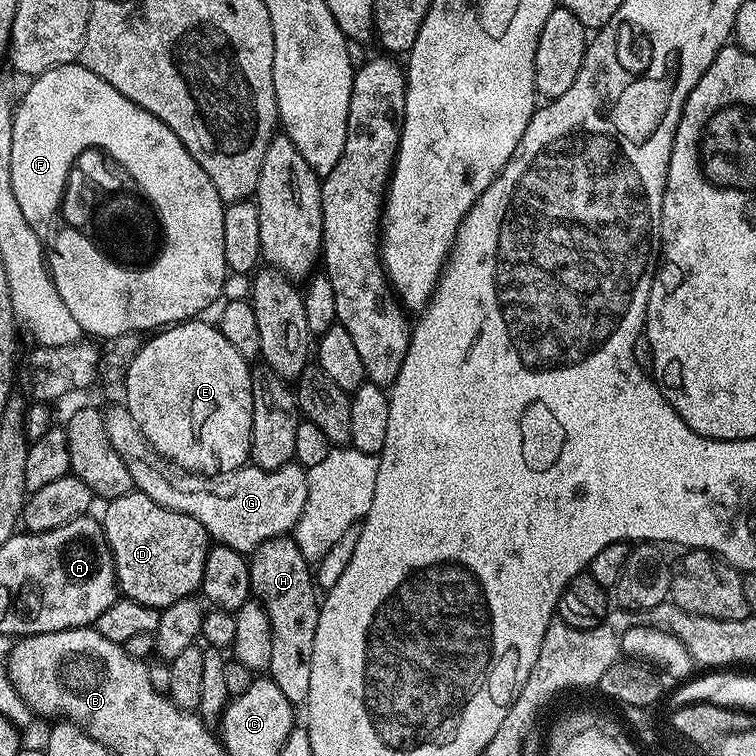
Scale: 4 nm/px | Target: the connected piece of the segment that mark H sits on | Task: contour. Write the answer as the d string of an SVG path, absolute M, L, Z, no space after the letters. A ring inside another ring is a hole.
M291 535L279 536L273 540L262 542L250 556L252 569L252 590L255 599L264 605L266 614L272 623L272 645L270 646L270 662L267 675L286 694L286 698L294 706L307 705L310 694L310 662L314 654L314 634L318 630L321 601L318 599L318 589L314 583L314 572L310 563L304 559Z

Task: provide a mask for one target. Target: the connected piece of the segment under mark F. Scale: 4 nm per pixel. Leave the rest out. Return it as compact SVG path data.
M79 62L63 64L57 68L46 70L41 76L35 77L29 84L32 85L25 90L24 97L19 97L13 114L13 145L10 146L10 182L12 183L12 193L14 194L14 198L18 198L18 206L22 206L22 214L26 214L26 218L31 222L37 219L36 216L42 215L43 212L48 212L48 228L50 231L56 233L52 236L52 245L49 243L46 248L47 267L54 286L58 288L58 292L61 294L62 300L66 302L70 314L74 314L74 319L81 326L82 332L88 336L89 334L100 336L99 338L130 334L131 332L148 334L153 330L160 330L165 326L174 324L183 324L185 320L199 317L200 312L205 310L206 306L210 306L212 303L221 299L220 291L224 288L224 279L229 279L230 276L228 267L226 266L226 254L222 254L222 214L224 213L225 203L220 199L214 182L210 182L210 174L206 174L206 170L202 170L202 166L198 166L198 162L194 162L190 150L186 150L186 146L180 141L178 134L174 134L174 130L170 130L170 126L166 126L166 122L154 118L154 114L142 110L142 106L130 102L130 98L118 94L118 90L114 90L114 86L110 86L110 82L98 78L98 74L94 74L89 68L85 68Z

